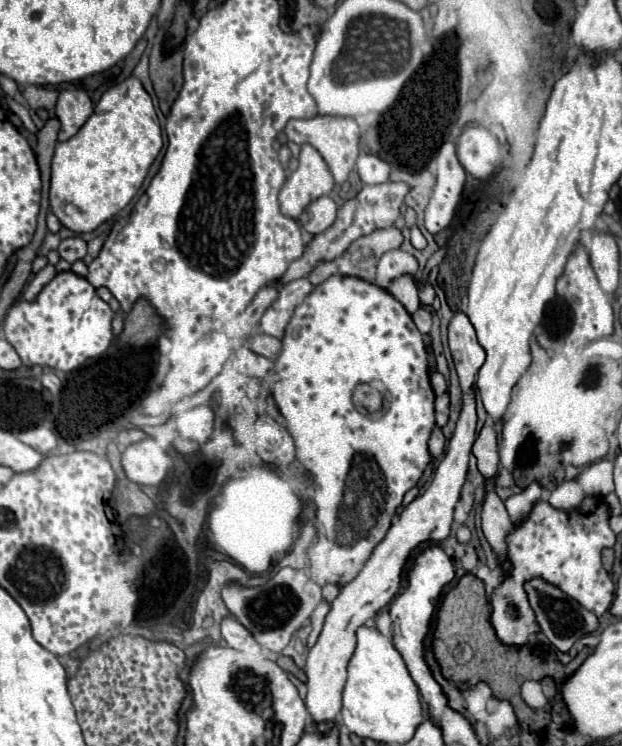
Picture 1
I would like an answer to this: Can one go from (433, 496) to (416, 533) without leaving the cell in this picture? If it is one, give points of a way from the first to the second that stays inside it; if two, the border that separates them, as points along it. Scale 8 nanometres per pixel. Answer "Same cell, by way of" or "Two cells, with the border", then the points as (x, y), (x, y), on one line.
Same cell, by way of (424, 526)

